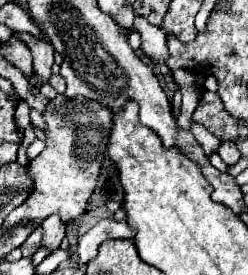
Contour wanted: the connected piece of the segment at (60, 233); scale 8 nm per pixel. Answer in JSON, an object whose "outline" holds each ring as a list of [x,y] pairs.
{"outline":[[[50,216],[42,222],[40,226],[44,230],[44,240],[42,240],[42,248],[44,250],[58,250],[62,238],[64,238],[64,232],[66,232],[66,226],[60,222],[58,216]]]}

